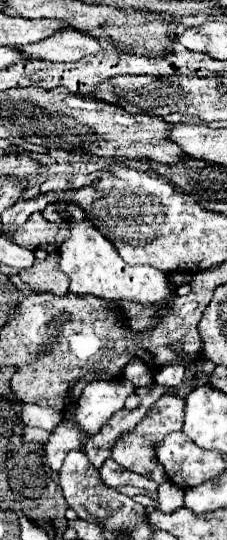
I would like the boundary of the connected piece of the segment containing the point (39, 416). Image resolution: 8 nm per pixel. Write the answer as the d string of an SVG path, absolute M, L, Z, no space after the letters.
M22 405L22 415L20 417L28 427L38 427L38 429L44 429L44 431L52 431L64 415L58 407Z

